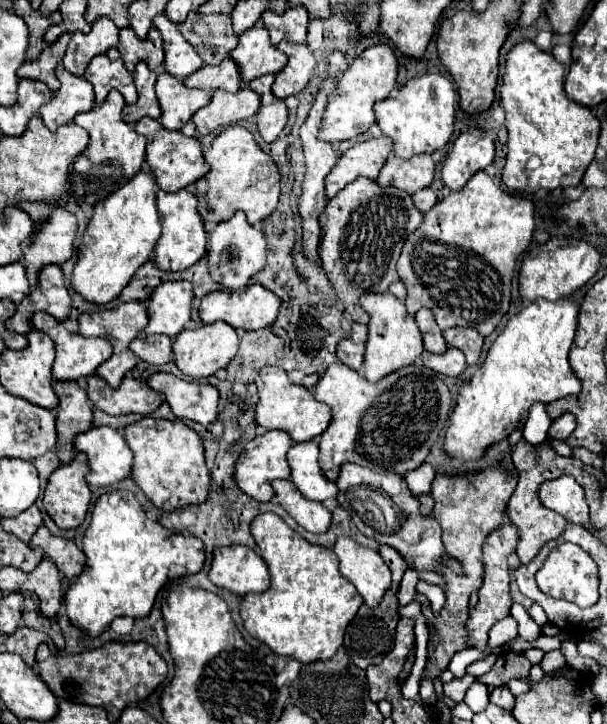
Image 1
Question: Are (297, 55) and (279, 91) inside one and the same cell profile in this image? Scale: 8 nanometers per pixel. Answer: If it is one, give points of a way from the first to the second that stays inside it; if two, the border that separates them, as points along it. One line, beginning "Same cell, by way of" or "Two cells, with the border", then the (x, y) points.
Same cell, by way of (296, 76)

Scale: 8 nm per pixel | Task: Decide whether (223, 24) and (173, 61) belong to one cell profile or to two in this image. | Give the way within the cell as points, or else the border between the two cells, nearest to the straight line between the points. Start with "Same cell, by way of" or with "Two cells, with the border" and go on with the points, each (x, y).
Two cells, with the border (179, 24), (180, 33), (192, 45), (196, 53), (200, 55), (203, 64)

